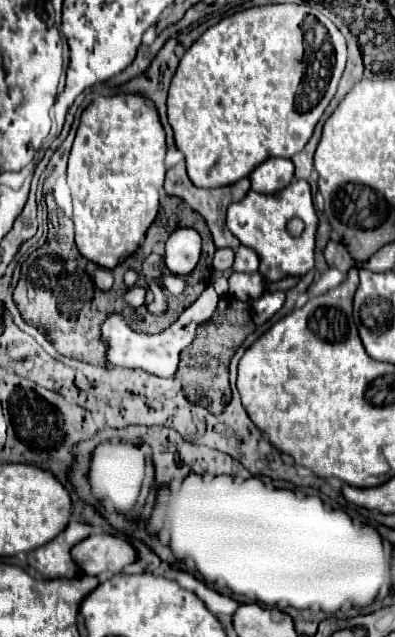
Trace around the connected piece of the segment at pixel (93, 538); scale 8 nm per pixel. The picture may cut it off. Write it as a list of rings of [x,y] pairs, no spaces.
[[[109,533],[89,535],[85,541],[79,541],[71,553],[85,575],[99,575],[103,571],[119,573],[137,559],[135,549],[127,541]]]

